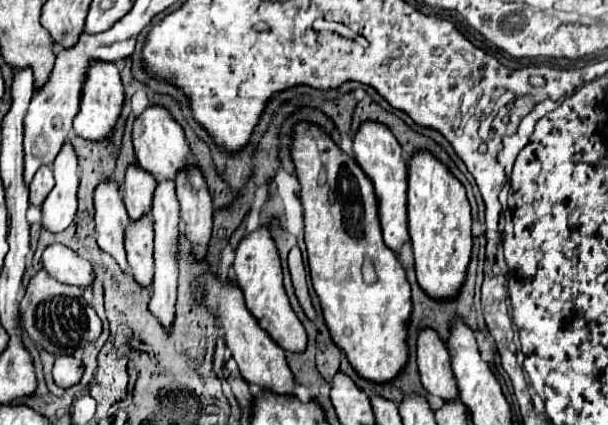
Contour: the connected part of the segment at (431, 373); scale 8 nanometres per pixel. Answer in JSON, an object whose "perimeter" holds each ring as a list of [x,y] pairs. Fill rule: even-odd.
{"perimeter":[[[433,330],[419,332],[417,366],[421,374],[421,384],[427,392],[441,396],[443,400],[457,398],[457,384],[453,378],[449,352],[439,334],[435,334]]]}

